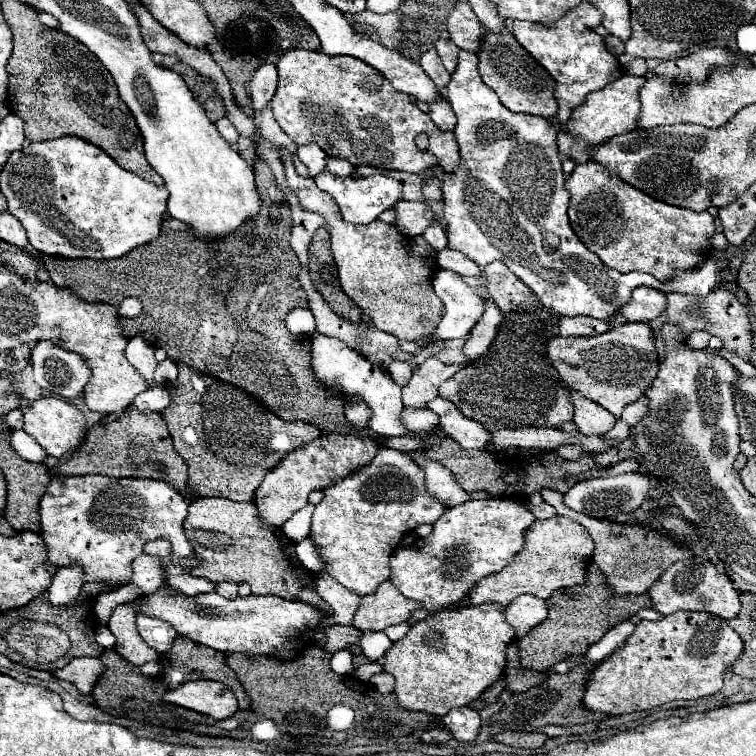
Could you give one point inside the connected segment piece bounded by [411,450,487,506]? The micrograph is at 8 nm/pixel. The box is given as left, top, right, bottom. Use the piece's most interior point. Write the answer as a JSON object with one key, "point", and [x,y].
{"point":[440,482]}

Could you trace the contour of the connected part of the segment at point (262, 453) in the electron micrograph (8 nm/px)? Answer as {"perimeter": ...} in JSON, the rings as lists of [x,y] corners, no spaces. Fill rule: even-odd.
{"perimeter":[[[179,364],[179,376],[173,382],[167,382],[165,388],[171,396],[171,404],[161,412],[161,416],[167,422],[175,450],[189,468],[187,488],[193,496],[227,496],[235,502],[251,502],[267,472],[271,472],[287,452],[293,452],[295,448],[305,446],[307,442],[321,436],[321,430],[313,424],[285,422],[265,406],[261,406],[251,394],[217,378],[203,376],[201,372],[191,370],[185,364]]]}

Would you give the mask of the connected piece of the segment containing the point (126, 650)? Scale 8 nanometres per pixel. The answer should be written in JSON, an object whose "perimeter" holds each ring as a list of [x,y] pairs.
{"perimeter":[[[141,598],[139,600],[133,600],[133,602],[125,602],[125,604],[119,604],[113,612],[111,612],[111,618],[107,622],[107,628],[113,632],[113,636],[117,638],[117,652],[127,658],[131,664],[135,666],[141,666],[145,662],[151,662],[151,660],[159,660],[159,654],[155,650],[151,650],[143,638],[139,636],[137,632],[137,626],[135,626],[135,616],[137,616],[137,604],[135,602],[143,602]]]}

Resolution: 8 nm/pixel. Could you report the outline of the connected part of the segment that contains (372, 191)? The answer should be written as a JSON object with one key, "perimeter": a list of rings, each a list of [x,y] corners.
{"perimeter":[[[323,172],[315,178],[315,184],[337,202],[341,216],[353,224],[373,222],[381,212],[389,210],[397,200],[401,200],[401,182],[383,178],[381,174],[377,178],[337,178],[329,172]]]}

